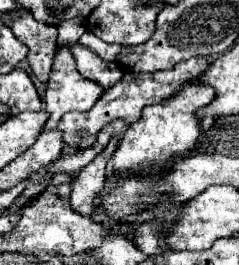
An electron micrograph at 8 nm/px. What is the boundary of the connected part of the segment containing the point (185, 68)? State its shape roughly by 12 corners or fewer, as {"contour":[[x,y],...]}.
{"contour":[[194,58],[162,72],[125,71],[90,112],[60,118],[64,144],[92,148],[112,120],[132,124],[196,80]]}

